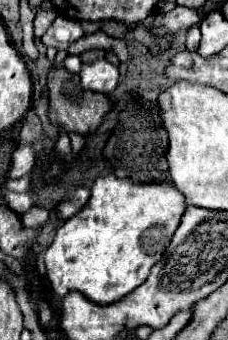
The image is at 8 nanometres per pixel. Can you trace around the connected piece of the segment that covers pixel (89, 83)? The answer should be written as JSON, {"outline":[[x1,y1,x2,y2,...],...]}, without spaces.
{"outline":[[105,59,95,61,95,63,85,63,79,75,81,75,83,89,91,89,103,95,111,95,119,83,117,67]]}

